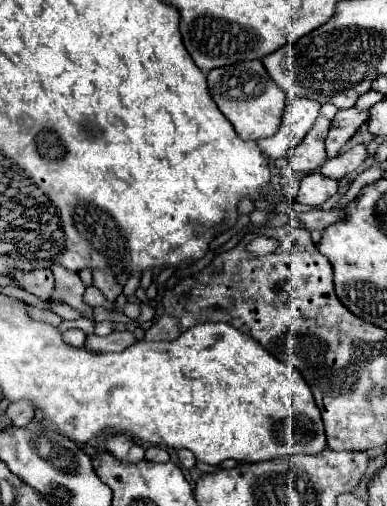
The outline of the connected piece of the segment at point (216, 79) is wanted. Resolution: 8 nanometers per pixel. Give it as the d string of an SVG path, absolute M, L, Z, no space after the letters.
M254 59L254 61L236 63L230 67L212 69L208 73L208 89L210 89L210 95L212 95L214 103L218 105L218 109L234 125L240 139L256 141L262 137L272 137L280 129L286 95L280 89L280 85L276 85L272 81L268 71L264 69L262 61Z

